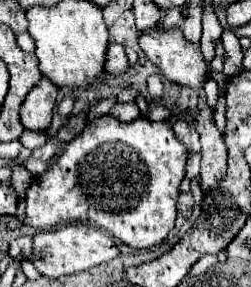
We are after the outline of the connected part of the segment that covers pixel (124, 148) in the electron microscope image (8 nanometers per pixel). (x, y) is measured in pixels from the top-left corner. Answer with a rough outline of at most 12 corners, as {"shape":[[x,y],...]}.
{"shape":[[106,114],[26,190],[26,224],[166,240],[186,148]]}

